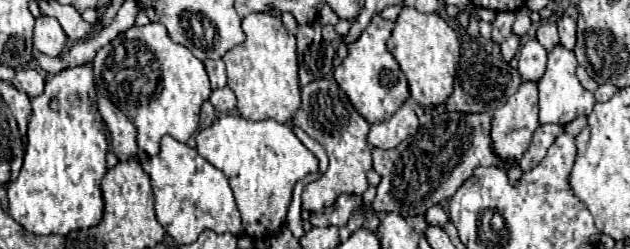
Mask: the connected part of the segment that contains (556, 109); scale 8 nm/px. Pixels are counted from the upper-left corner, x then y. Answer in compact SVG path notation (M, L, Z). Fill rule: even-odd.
M557 45L549 53L549 63L543 79L539 81L539 123L555 123L555 125L567 125L575 117L583 113L591 113L595 105L593 93L581 87L575 69L577 69L577 59L571 51L563 49L563 45Z

